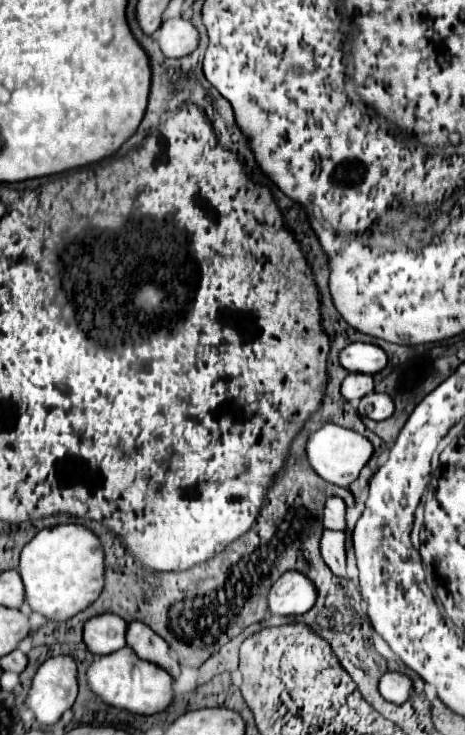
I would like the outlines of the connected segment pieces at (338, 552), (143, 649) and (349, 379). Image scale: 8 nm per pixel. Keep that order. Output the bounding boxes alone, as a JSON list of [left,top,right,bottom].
[[321,531,349,579],[125,621,179,677],[341,373,373,401]]

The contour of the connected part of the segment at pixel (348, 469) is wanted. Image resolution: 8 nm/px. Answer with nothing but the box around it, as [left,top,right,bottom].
[307,423,373,487]

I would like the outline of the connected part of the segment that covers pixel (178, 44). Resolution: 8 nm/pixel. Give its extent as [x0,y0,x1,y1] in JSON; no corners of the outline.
[155,19,199,57]

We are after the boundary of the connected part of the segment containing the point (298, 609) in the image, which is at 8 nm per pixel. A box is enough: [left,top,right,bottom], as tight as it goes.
[267,571,317,615]

